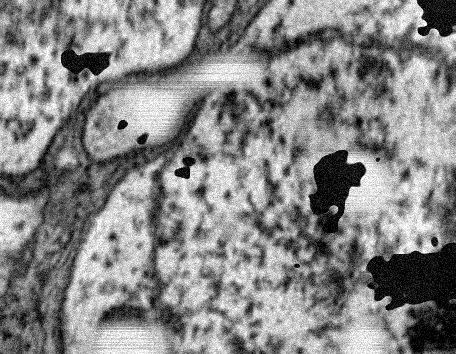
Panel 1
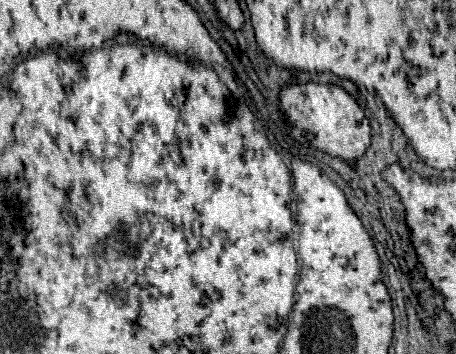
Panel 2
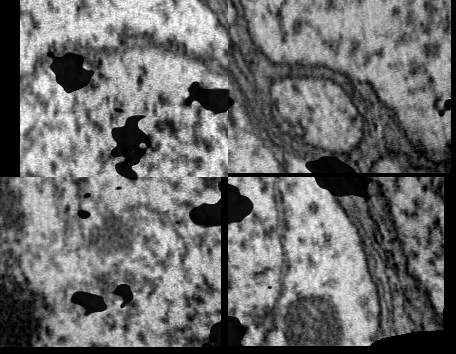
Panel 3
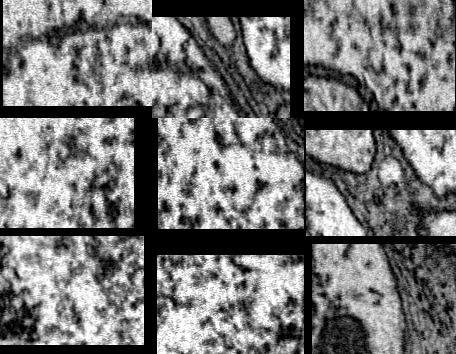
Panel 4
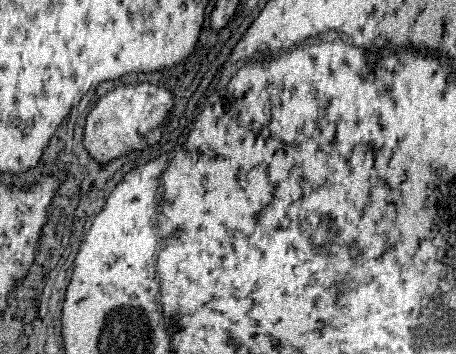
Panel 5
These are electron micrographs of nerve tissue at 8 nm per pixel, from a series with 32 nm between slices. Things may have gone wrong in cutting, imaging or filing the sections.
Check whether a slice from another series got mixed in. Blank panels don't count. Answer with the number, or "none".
none

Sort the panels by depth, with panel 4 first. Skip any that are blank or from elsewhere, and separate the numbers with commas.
4, 1, 5, 2, 3

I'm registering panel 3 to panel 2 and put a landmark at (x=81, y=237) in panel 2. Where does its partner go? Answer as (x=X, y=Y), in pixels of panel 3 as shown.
(x=73, y=230)

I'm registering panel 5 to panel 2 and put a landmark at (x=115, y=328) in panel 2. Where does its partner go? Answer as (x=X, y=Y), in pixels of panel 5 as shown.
(x=340, y=328)

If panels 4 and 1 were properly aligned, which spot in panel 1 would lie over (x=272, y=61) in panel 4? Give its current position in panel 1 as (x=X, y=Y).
(x=169, y=44)

